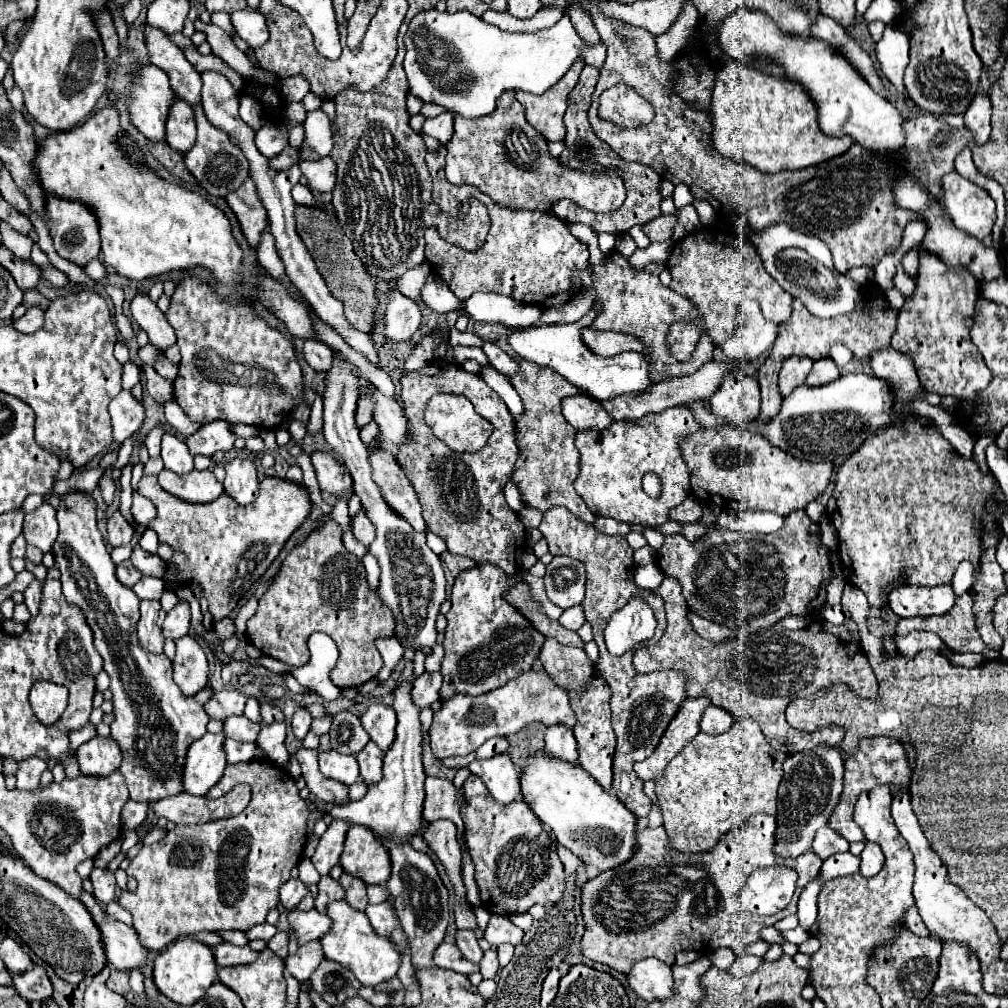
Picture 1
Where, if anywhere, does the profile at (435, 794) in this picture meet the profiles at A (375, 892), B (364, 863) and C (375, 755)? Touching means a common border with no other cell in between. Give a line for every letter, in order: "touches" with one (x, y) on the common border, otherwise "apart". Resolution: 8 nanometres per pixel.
A: apart
B: apart
C: apart

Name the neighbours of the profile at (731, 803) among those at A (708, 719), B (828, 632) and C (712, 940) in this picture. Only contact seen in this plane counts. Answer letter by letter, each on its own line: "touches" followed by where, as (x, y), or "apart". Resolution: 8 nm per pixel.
A: touches (719, 733)
B: touches (768, 743)
C: touches (717, 841)

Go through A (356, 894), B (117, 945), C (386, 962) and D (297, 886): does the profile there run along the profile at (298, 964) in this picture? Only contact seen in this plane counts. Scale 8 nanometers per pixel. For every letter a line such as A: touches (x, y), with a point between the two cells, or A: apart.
A: apart
B: apart
C: touches (322, 949)
D: apart

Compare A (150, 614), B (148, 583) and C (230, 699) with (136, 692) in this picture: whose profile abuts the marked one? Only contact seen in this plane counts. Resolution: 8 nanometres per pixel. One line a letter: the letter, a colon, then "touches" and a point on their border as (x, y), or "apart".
A: touches (137, 635)
B: touches (135, 594)
C: touches (205, 705)

